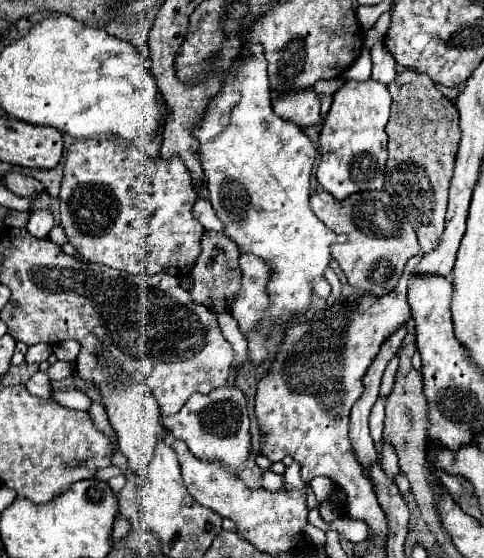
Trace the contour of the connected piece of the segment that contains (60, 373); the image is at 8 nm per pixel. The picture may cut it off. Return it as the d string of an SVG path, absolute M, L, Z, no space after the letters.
M58 360L58 362L54 362L54 364L50 366L48 376L50 376L50 380L64 380L64 378L72 376L74 368L76 368L76 364L74 364L74 362L68 362L68 360Z

